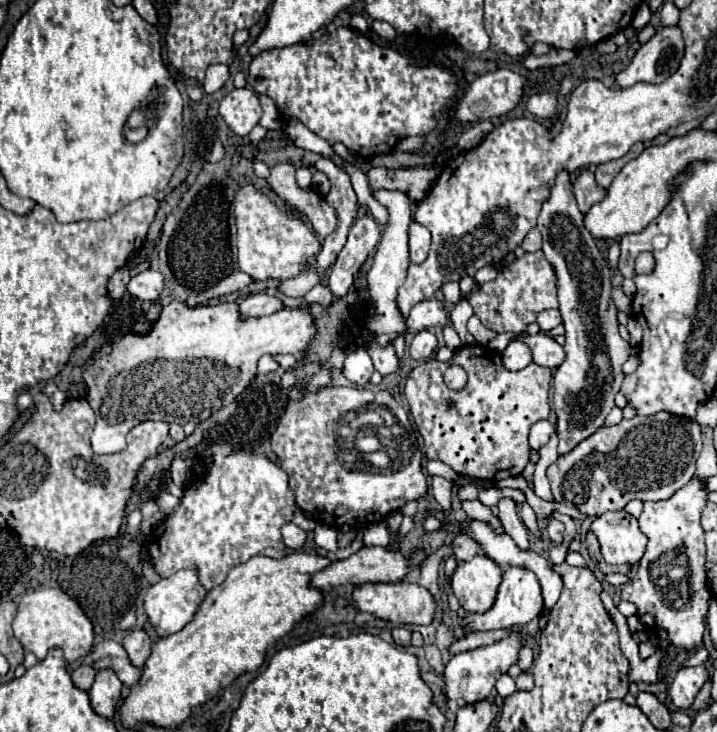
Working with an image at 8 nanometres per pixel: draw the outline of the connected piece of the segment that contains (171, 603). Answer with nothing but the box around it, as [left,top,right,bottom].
[144,570,206,638]

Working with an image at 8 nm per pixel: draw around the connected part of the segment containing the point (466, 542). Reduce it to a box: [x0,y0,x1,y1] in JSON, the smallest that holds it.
[452,534,482,560]

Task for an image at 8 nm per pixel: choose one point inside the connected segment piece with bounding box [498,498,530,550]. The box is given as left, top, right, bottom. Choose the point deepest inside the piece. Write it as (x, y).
(514, 528)

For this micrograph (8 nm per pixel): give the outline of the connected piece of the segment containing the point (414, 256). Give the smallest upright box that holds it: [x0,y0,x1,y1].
[410,222,430,264]

